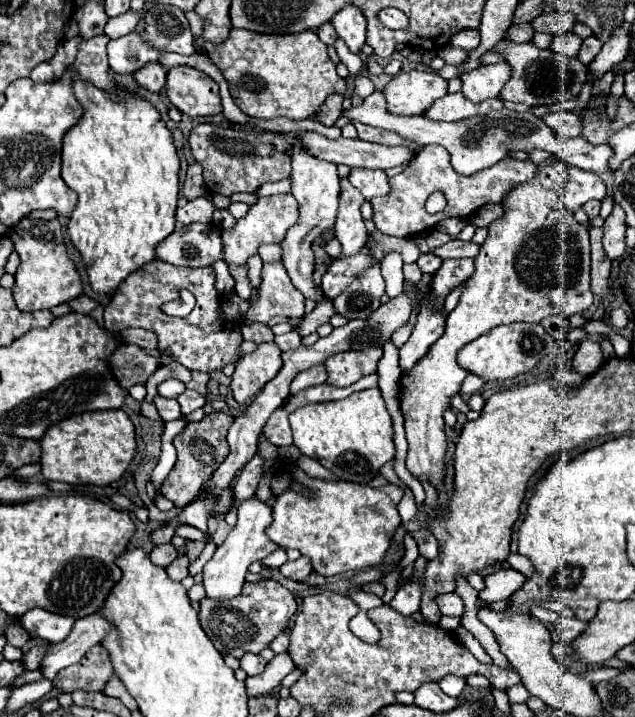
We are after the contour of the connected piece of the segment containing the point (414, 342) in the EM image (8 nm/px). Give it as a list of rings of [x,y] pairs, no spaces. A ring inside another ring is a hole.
[[[432,293],[424,295],[420,303],[420,313],[416,317],[416,325],[412,329],[410,339],[400,349],[400,367],[402,371],[410,369],[428,349],[434,341],[438,341],[446,327],[446,315],[444,307],[432,309]]]

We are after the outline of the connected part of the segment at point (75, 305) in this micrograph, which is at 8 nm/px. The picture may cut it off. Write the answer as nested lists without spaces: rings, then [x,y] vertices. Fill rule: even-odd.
[[[80,295],[80,297],[72,299],[70,305],[72,305],[72,309],[78,311],[78,313],[90,313],[90,311],[94,311],[94,309],[98,307],[98,301],[92,299],[92,297],[88,297],[88,295]]]

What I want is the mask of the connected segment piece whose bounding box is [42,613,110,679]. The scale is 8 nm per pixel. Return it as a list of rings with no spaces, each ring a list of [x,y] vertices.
[[[102,613],[78,619],[72,627],[72,633],[62,643],[52,645],[52,649],[44,657],[42,661],[44,677],[54,679],[58,671],[80,661],[90,647],[94,647],[108,635],[108,631],[110,631],[110,621]]]

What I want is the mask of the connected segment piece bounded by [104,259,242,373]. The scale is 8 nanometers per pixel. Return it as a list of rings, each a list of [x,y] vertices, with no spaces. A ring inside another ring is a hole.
[[[150,261],[136,273],[130,273],[120,283],[120,289],[112,293],[112,301],[104,309],[104,327],[108,331],[122,331],[128,327],[150,329],[158,335],[160,351],[170,351],[174,361],[188,367],[190,371],[212,373],[222,369],[226,363],[238,361],[238,345],[242,343],[240,323],[226,323],[216,315],[220,307],[218,293],[214,289],[212,267],[176,267],[162,261]],[[188,289],[196,297],[196,307],[188,317],[170,317],[160,307],[170,301],[174,291]]]

